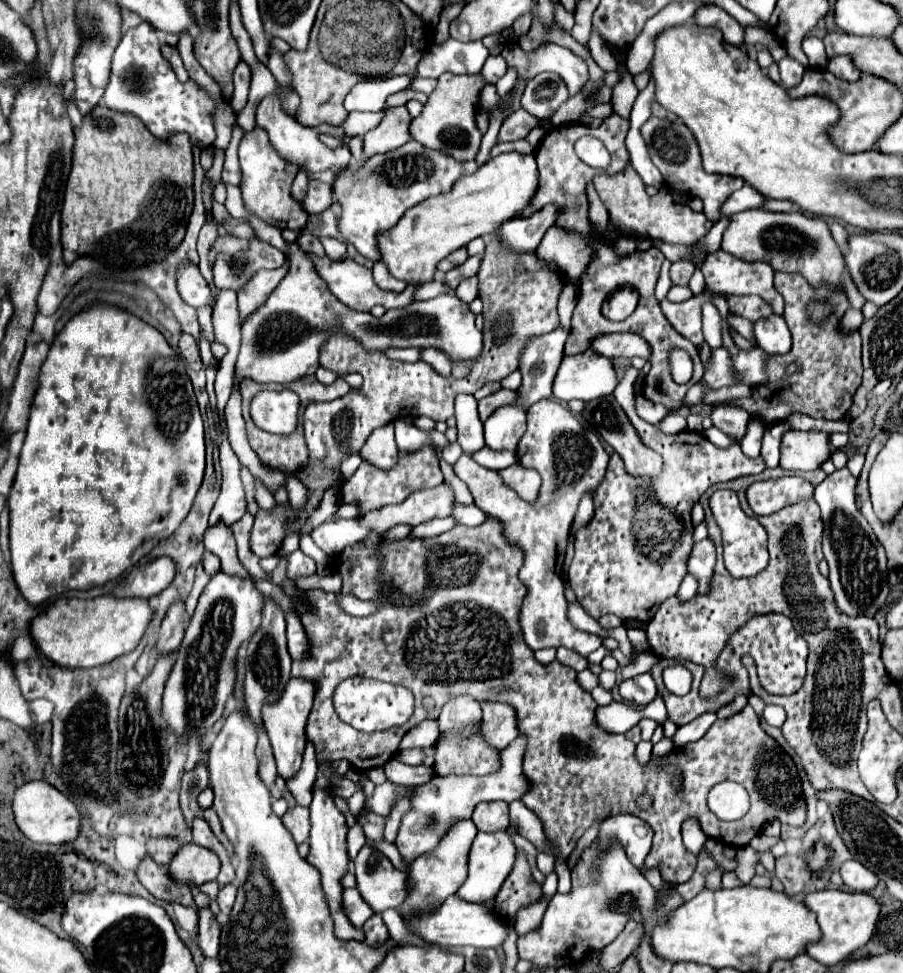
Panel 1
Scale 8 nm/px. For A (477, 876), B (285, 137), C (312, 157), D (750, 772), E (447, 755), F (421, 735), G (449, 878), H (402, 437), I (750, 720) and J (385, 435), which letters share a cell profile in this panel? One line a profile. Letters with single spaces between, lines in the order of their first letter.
A
B C
D I
E
F
G
H
J

